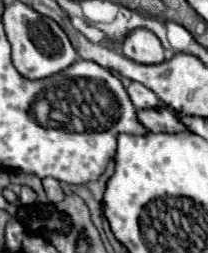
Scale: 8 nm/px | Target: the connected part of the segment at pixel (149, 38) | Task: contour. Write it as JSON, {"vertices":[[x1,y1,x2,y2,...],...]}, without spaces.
{"vertices":[[148,29,132,31,122,43,122,53,142,65,158,65,166,59,160,39]]}

